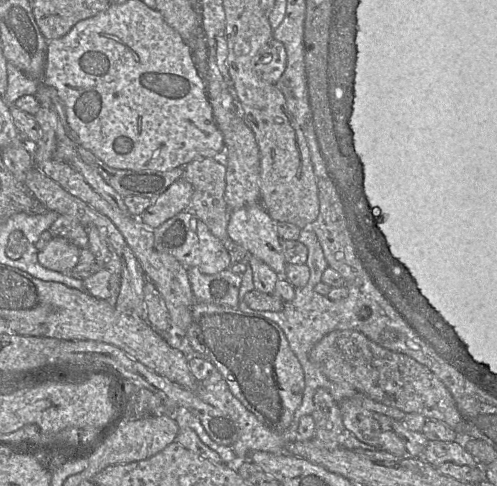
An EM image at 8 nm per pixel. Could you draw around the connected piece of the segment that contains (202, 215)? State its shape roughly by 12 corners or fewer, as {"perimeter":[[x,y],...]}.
{"perimeter":[[222,158],[185,166],[190,210],[226,247]]}

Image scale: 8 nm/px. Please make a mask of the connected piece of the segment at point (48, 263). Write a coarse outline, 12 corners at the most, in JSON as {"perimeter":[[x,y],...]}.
{"perimeter":[[53,237],[38,252],[43,267],[69,274],[80,248]]}

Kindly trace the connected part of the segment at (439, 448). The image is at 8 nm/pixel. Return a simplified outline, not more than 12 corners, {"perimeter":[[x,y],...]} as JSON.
{"perimeter":[[428,441],[421,459],[480,466],[457,441]]}

